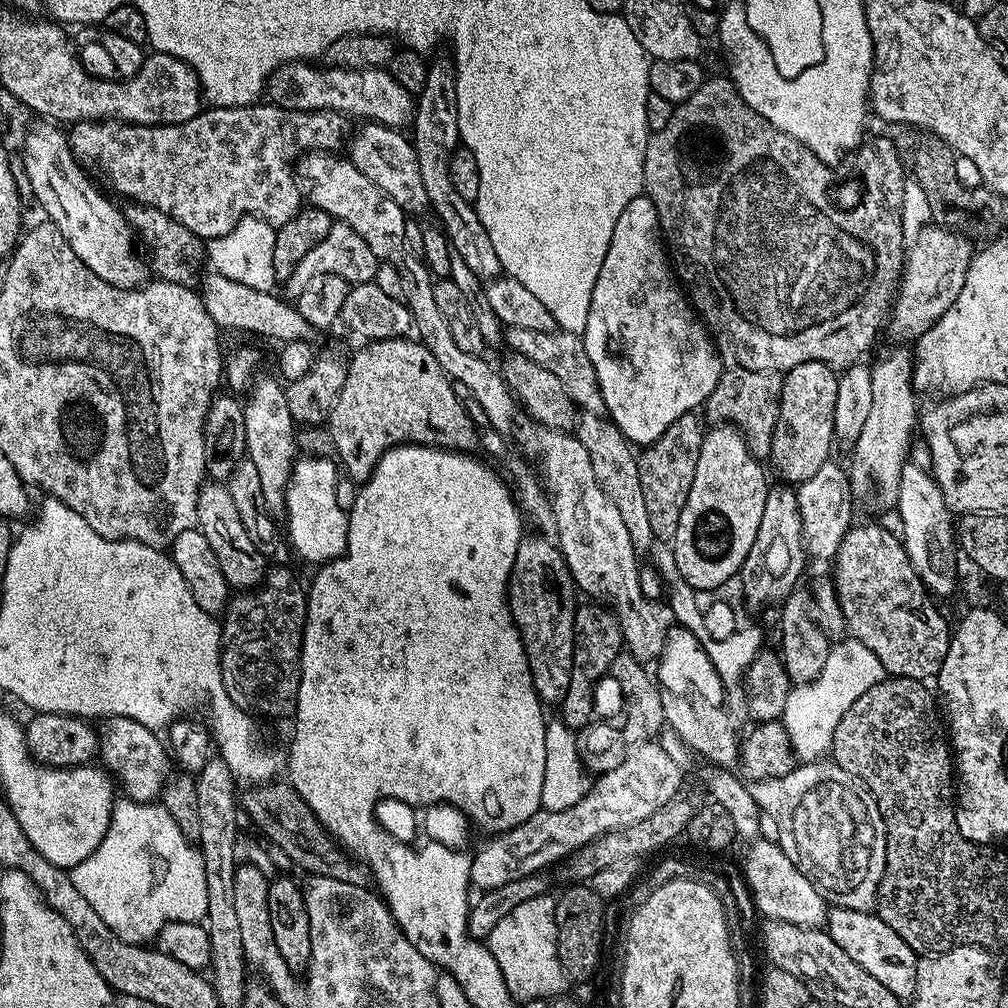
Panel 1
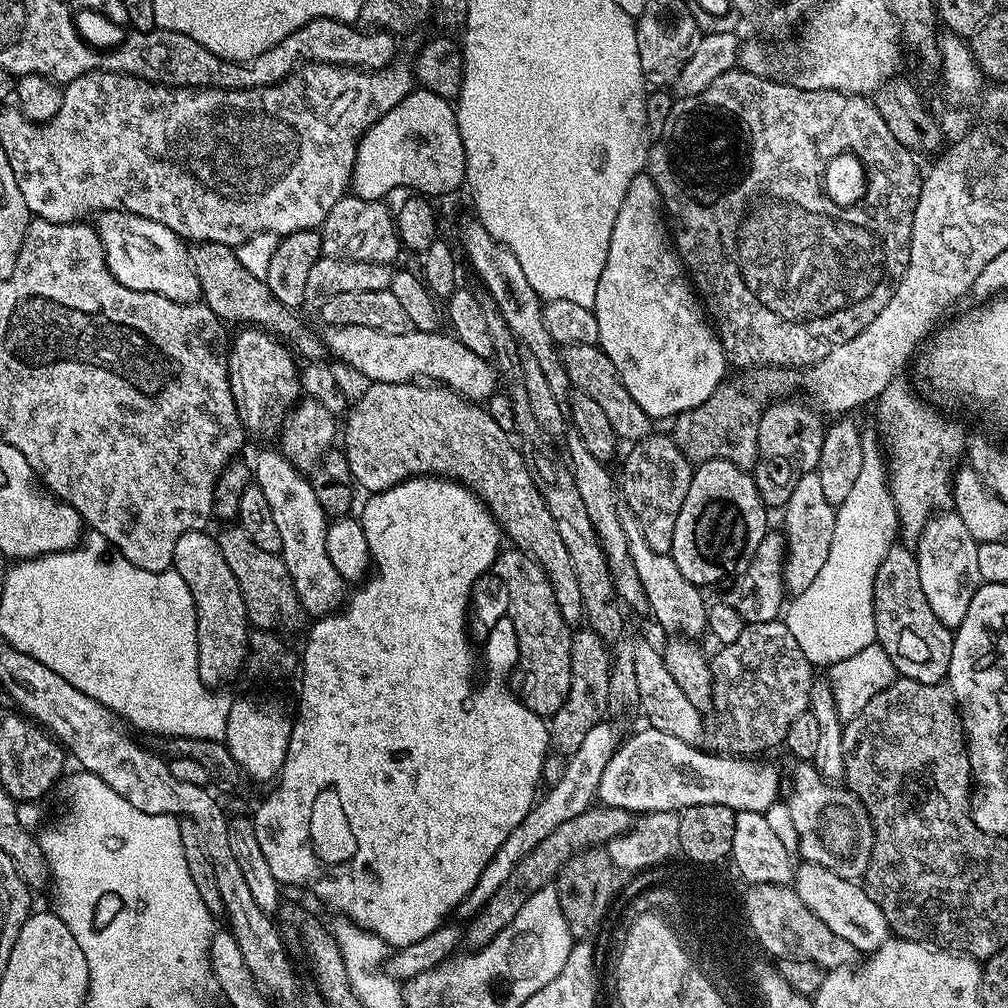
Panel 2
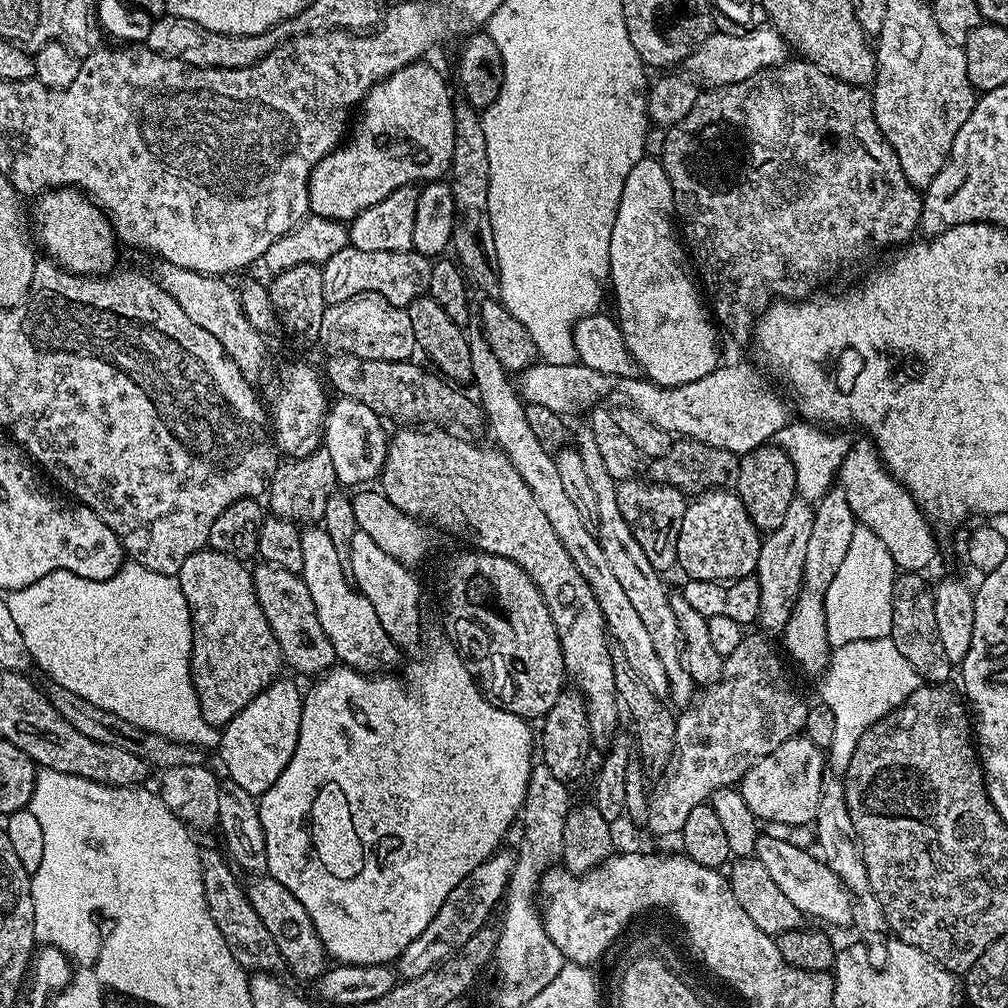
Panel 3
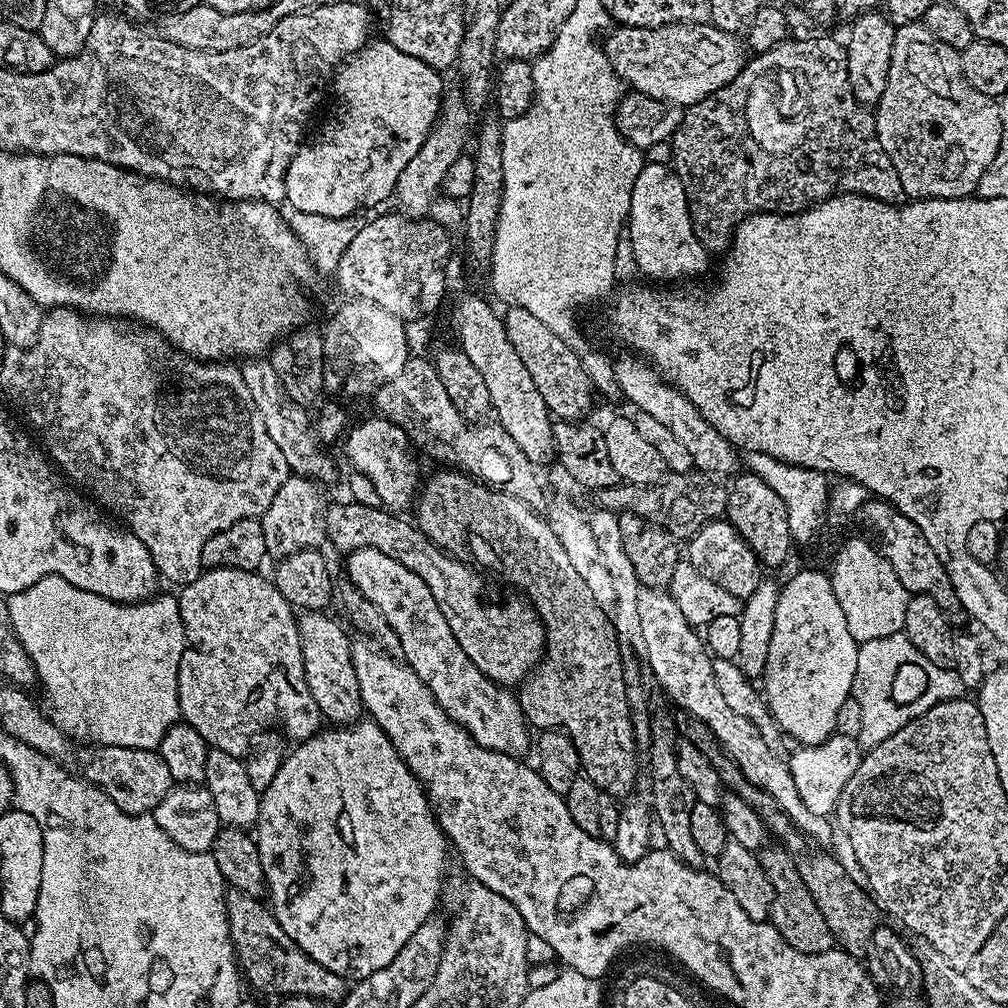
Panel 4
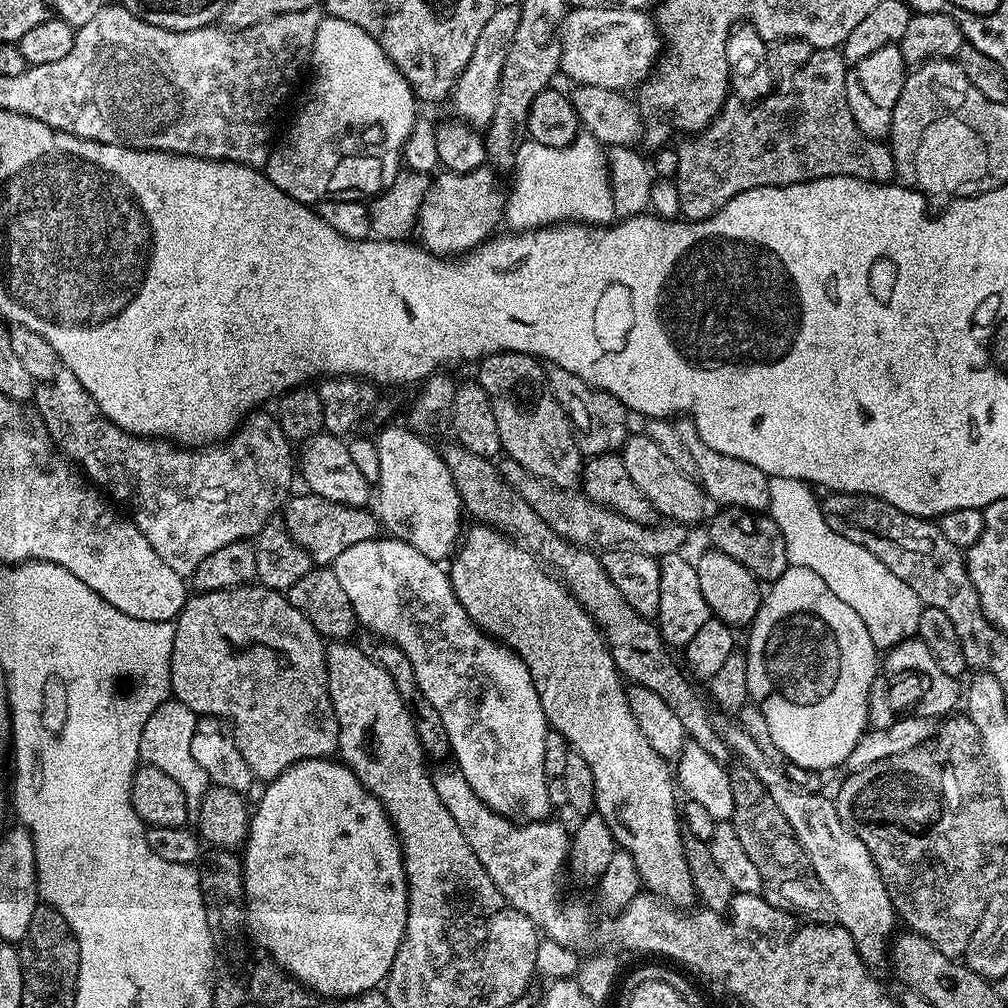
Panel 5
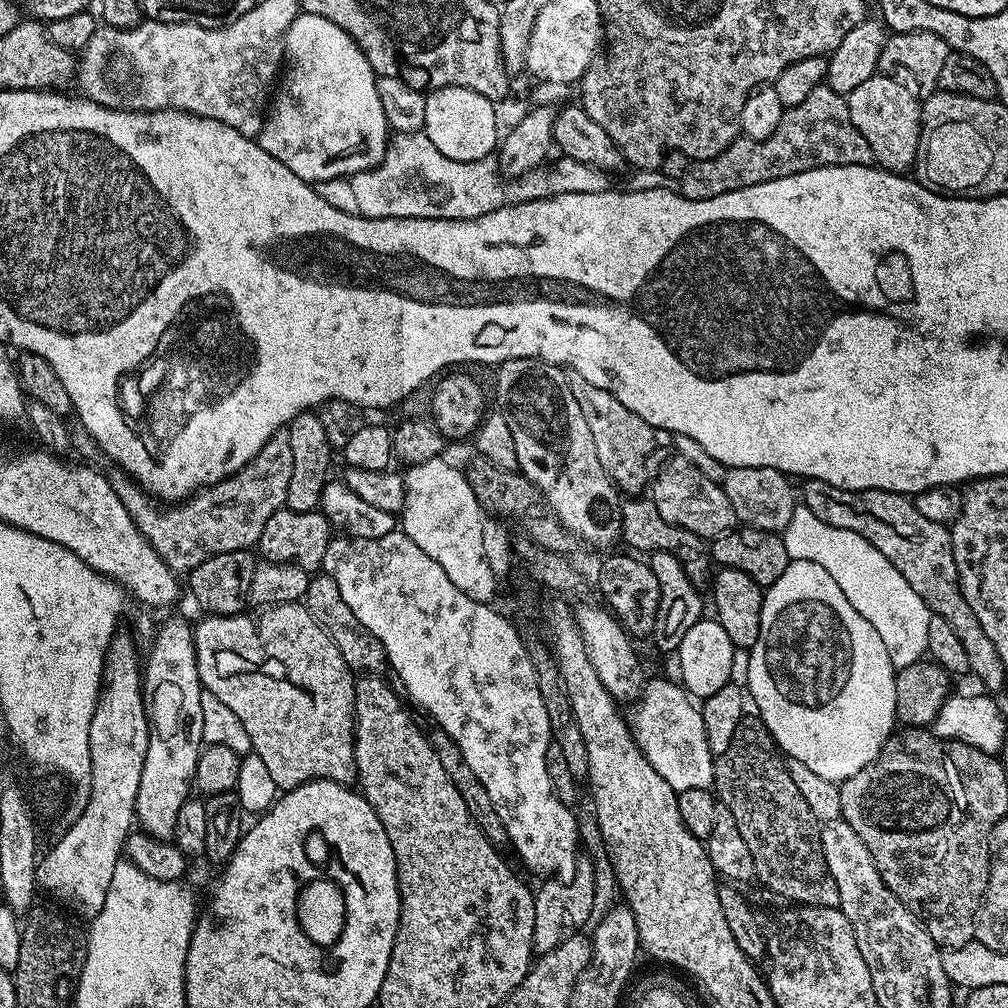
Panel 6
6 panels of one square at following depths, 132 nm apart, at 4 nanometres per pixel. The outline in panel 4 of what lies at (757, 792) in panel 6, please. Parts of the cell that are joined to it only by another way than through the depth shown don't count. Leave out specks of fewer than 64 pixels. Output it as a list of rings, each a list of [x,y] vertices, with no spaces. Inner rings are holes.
[[[765,846],[758,853],[762,870],[766,870],[770,886],[774,886],[770,923],[794,950],[802,950],[802,954],[822,954],[834,946],[830,926],[826,926],[826,918],[822,918],[818,906],[814,906],[814,898],[810,898],[810,890],[806,890],[806,882],[802,882],[802,874],[798,874],[792,855],[782,846],[775,847]]]

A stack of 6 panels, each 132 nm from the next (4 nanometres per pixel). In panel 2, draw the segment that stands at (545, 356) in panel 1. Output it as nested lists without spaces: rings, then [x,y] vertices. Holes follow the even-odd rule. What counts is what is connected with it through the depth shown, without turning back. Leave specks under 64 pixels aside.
[[[570,344],[563,349],[562,355],[571,387],[582,394],[590,394],[590,398],[594,398],[594,402],[598,402],[598,406],[606,414],[606,419],[610,421],[610,426],[614,426],[616,437],[621,441],[635,442],[653,435],[653,417],[645,414],[634,402],[634,398],[630,398],[626,386],[622,386],[622,382],[614,370],[614,362],[610,362],[610,358],[606,358],[606,354],[599,346],[596,344]]]

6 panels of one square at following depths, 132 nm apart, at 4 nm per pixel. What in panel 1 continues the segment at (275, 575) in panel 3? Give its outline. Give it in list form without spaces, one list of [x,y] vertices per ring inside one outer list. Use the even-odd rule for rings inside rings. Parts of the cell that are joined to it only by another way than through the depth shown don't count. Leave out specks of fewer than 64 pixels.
[[[206,482],[200,487],[196,503],[196,522],[206,542],[210,542],[210,550],[214,550],[214,558],[218,558],[218,566],[222,566],[222,574],[229,589],[251,590],[263,580],[266,571],[265,553],[257,548],[250,534],[246,534],[238,518],[238,506],[234,506],[230,498],[227,483]]]

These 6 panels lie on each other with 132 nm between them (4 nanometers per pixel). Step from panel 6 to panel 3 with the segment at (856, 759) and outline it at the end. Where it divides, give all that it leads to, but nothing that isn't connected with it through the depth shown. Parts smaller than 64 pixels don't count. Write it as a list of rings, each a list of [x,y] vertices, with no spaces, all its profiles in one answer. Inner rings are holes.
[[[839,486],[829,488],[825,496],[815,505],[814,511],[816,514],[814,530],[810,530],[810,543],[806,549],[804,585],[790,614],[790,622],[784,627],[782,639],[788,647],[789,654],[796,659],[797,666],[802,671],[819,677],[827,673],[830,663],[824,592],[828,589],[828,583],[834,578],[834,574],[838,574],[838,566],[842,566],[846,558],[846,550],[850,550],[854,520],[850,502],[846,502],[846,494]]]

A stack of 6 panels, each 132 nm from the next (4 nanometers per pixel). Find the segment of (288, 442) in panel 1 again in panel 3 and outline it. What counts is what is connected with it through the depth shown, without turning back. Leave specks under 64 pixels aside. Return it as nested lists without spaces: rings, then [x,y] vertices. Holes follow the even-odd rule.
[[[308,526],[300,533],[300,545],[302,546],[302,566],[298,573],[306,582],[306,590],[310,590],[310,598],[314,601],[314,611],[318,613],[318,622],[322,630],[326,630],[326,638],[330,638],[330,646],[334,646],[334,654],[337,661],[345,668],[353,668],[356,672],[376,674],[381,670],[388,670],[391,664],[396,664],[402,655],[401,649],[382,630],[382,622],[378,622],[378,613],[374,606],[370,606],[370,598],[366,598],[354,587],[353,581],[347,573],[344,573],[338,558],[338,552],[334,550],[334,542],[330,542],[330,534],[322,526]]]

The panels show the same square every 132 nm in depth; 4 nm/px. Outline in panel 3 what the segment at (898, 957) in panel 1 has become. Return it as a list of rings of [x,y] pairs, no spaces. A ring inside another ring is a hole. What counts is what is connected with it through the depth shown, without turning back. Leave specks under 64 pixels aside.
[[[780,836],[756,837],[755,859],[766,866],[770,879],[782,889],[782,894],[798,906],[805,917],[813,916],[816,920],[825,920],[828,924],[852,924],[852,906],[854,897],[846,885],[830,870],[830,866],[819,855],[811,856],[804,848],[783,840]]]

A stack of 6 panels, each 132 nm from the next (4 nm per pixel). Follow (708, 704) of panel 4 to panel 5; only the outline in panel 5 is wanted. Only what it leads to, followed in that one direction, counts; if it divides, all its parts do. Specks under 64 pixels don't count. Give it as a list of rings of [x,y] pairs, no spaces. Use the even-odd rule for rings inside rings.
[[[733,722],[728,729],[723,729],[722,735],[729,753],[736,755],[737,752],[740,756],[748,756],[747,763],[752,771],[756,773],[762,786],[766,786],[770,798],[774,798],[778,810],[782,810],[786,822],[790,822],[797,842],[812,863],[814,874],[832,895],[839,927],[846,929],[850,938],[854,938],[856,953],[869,966],[882,963],[884,955],[887,952],[889,955],[890,941],[897,931],[898,917],[896,907],[892,904],[893,895],[872,861],[870,850],[866,850],[863,842],[845,826],[835,803],[829,797],[827,800],[826,797],[819,796],[819,791],[800,788],[790,782],[790,778],[779,767],[772,765],[763,756],[754,738],[739,723]]]

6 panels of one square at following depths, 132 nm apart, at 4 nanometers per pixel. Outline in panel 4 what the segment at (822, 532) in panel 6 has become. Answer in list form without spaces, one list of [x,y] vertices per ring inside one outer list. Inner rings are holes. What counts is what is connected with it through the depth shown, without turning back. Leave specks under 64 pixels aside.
[[[744,452],[742,464],[747,471],[762,478],[762,482],[766,482],[766,486],[770,486],[770,490],[774,490],[778,498],[782,498],[782,502],[786,502],[786,518],[790,518],[793,541],[797,545],[810,543],[824,524],[824,508],[826,512],[826,505],[830,500],[829,477],[823,472],[799,468],[761,452]],[[859,539],[848,540],[841,546],[836,561],[830,567],[830,575],[838,606],[842,606],[842,614],[846,614],[846,626],[850,626],[850,634],[854,634],[856,643],[862,645],[903,632],[910,594],[902,582],[898,582],[898,574],[894,574],[886,558],[867,539]]]

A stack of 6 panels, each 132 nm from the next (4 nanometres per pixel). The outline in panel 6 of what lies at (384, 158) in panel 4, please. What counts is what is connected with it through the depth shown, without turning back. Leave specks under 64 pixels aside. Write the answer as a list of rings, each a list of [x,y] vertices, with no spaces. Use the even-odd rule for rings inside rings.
[[[301,11],[300,15],[294,18],[294,22],[290,22],[290,30],[286,30],[284,60],[286,61],[286,67],[283,69],[282,79],[271,97],[270,107],[267,109],[264,125],[258,137],[262,150],[266,150],[266,154],[278,158],[278,162],[282,162],[282,166],[288,167],[289,170],[294,170],[294,174],[298,174],[298,178],[302,178],[313,186],[326,182],[328,179],[351,178],[360,172],[365,172],[374,166],[378,166],[382,162],[384,151],[388,148],[390,139],[388,119],[382,110],[382,101],[378,98],[376,71],[372,69],[370,62],[366,62],[366,54],[362,54],[362,50],[353,42],[350,34],[346,34],[346,30],[342,30],[342,26],[334,26],[334,22],[330,22],[318,14]]]

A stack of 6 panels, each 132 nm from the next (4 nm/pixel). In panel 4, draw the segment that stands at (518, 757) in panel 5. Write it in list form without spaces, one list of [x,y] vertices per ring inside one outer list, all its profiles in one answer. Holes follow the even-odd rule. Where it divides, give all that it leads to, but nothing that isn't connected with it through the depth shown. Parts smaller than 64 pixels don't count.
[[[363,548],[347,557],[346,574],[386,614],[386,622],[394,626],[394,634],[400,639],[400,650],[403,659],[422,678],[424,685],[434,694],[438,706],[446,710],[446,714],[454,722],[458,722],[484,748],[495,752],[505,752],[507,756],[519,757],[520,752],[529,751],[529,725],[524,719],[524,711],[520,709],[519,699],[512,696],[507,687],[486,678],[462,654],[462,646],[454,638],[450,626],[446,626],[446,618],[442,618],[442,610],[438,610],[438,602],[434,602],[434,594],[414,574],[414,570],[406,570],[402,562],[394,558],[386,558],[382,550]]]

